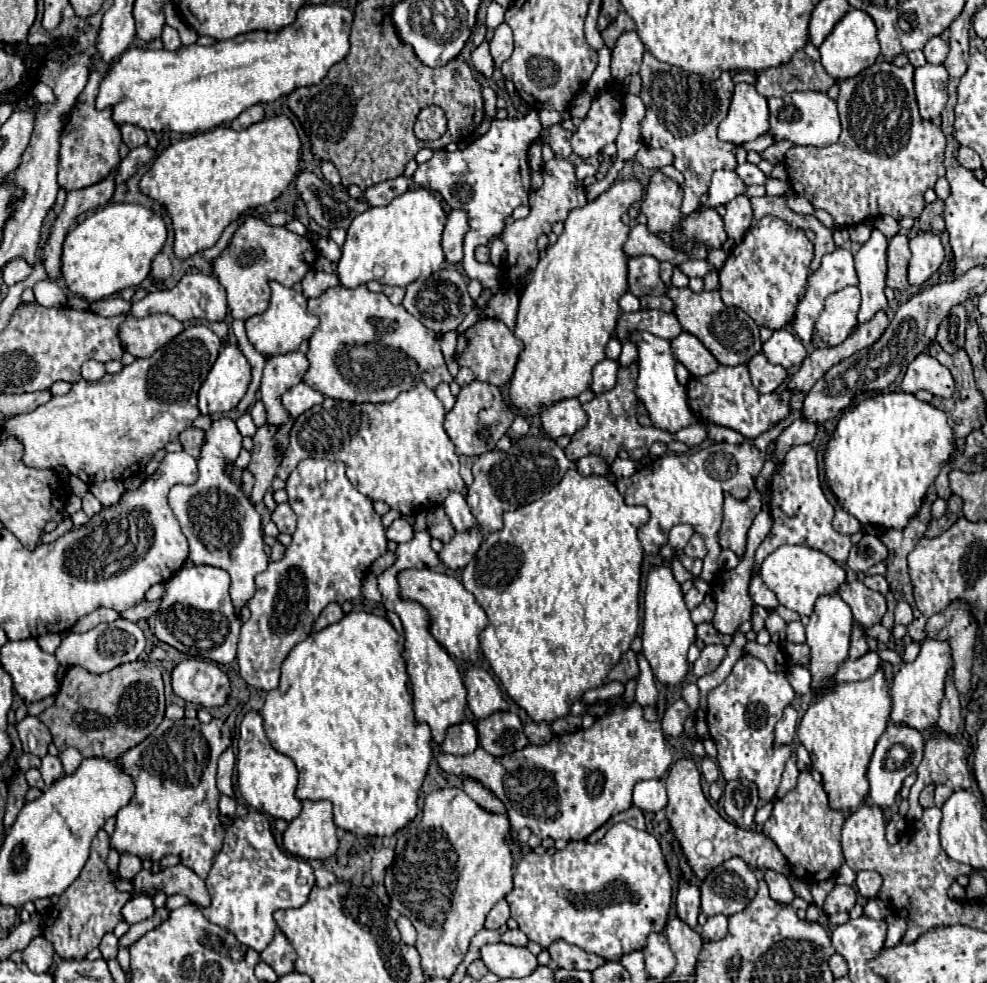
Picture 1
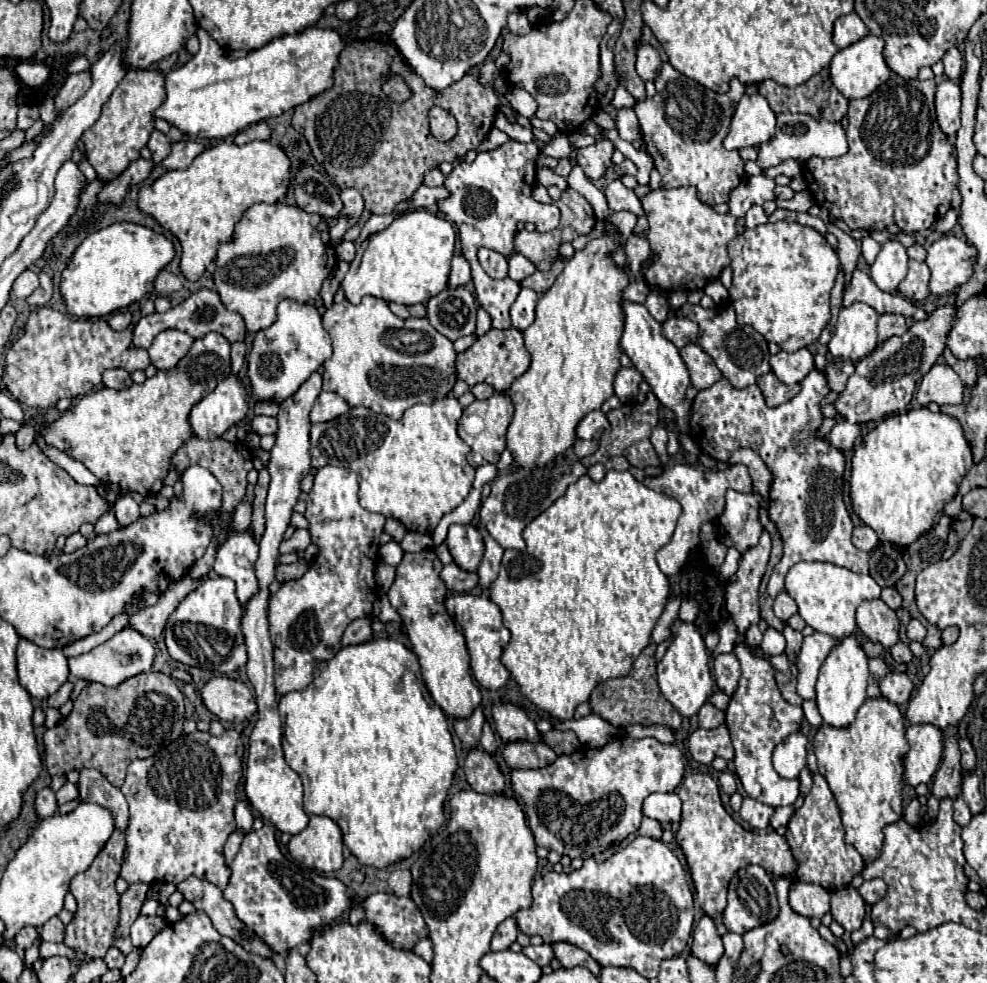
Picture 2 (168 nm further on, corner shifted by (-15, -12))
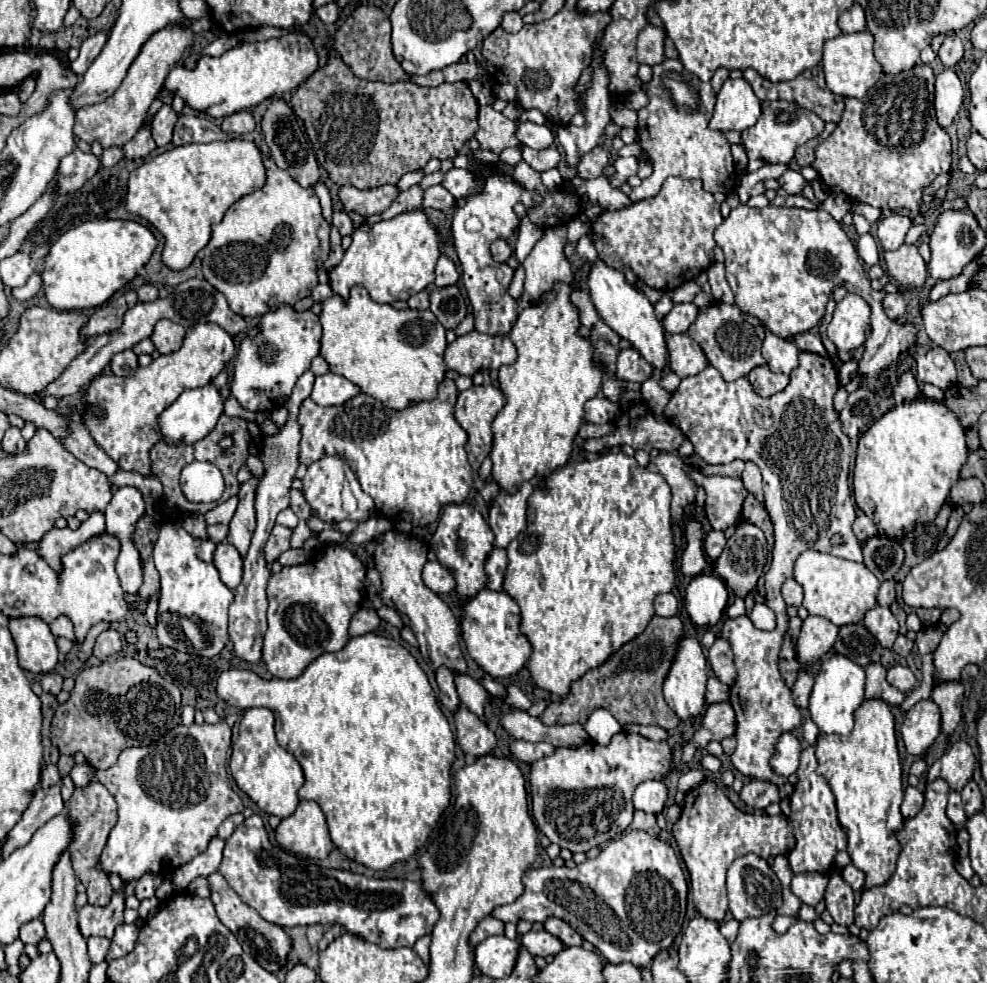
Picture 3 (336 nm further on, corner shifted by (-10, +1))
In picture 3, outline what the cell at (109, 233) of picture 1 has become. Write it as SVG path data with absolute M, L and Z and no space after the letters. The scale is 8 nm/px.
M132 220L84 222L54 242L44 260L44 292L56 310L86 310L104 304L114 292L138 276L158 246L156 236Z

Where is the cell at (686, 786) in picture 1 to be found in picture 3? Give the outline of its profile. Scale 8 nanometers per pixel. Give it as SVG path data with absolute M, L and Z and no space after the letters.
M708 778L686 792L682 814L672 828L672 834L690 874L692 902L704 918L714 922L720 922L728 910L726 870L738 856L756 852L760 858L774 858L780 854L790 854L794 848L792 826L784 814L746 814L724 796L714 780Z

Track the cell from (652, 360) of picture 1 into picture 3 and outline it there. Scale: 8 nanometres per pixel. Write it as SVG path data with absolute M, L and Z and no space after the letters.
M602 260L594 262L586 280L592 304L596 306L600 318L622 338L632 344L634 350L642 354L642 358L652 364L652 368L662 374L668 366L668 348L666 348L666 336L662 330L660 320L654 314L654 306L650 300L644 296L642 290L634 288L632 284L626 282L624 274L620 270L614 270L606 266Z

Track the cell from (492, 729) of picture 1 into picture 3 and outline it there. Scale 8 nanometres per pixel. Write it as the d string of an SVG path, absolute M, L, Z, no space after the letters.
M512 740L510 742L510 754L520 760L520 762L536 762L544 756L550 756L554 752L554 746L552 744L546 744L546 742L524 742L524 740Z

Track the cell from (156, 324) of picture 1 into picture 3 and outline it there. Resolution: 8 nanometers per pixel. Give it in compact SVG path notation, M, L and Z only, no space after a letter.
M166 318L158 320L150 340L160 354L172 354L172 352L180 350L180 346L182 346L184 328L172 320L166 320Z

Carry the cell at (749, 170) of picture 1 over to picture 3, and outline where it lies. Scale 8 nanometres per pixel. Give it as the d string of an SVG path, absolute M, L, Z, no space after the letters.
M786 170L778 178L778 182L780 182L780 188L784 188L788 194L800 194L802 188L804 188L804 184L806 184L806 180L802 178L802 174L796 172L796 170Z

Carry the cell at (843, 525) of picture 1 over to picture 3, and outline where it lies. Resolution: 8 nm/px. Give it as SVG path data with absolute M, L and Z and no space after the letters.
M858 510L858 514L856 514L856 520L854 520L854 534L856 534L856 538L860 540L860 542L866 542L868 538L872 538L872 536L876 536L878 534L878 528L876 528L876 524L864 514L864 512L860 512Z

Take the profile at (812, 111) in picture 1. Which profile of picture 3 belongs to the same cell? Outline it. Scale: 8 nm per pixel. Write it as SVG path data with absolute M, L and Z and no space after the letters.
M776 100L776 102L762 102L762 116L760 120L742 132L742 146L748 152L748 158L762 158L770 164L788 164L794 158L794 150L802 146L804 142L820 136L824 132L824 120L816 116L814 112L800 108L794 102L786 100Z

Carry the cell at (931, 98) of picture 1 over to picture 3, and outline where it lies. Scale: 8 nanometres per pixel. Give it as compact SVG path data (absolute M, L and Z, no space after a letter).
M944 68L936 76L936 92L934 92L934 110L936 120L942 128L948 128L956 118L964 100L964 86L952 68Z

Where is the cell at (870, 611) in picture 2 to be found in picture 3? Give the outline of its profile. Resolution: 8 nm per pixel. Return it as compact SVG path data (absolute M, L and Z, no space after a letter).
M876 604L872 610L866 612L864 626L872 632L872 636L876 636L882 646L892 648L894 638L898 636L898 620L890 612L890 608Z

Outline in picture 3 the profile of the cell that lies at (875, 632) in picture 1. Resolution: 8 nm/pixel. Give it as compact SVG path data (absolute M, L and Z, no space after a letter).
M898 636L896 638L896 642L894 642L894 646L892 646L892 650L896 652L896 654L900 654L900 656L908 656L908 652L912 650L912 646L914 646L914 642L910 640L910 638L906 638L906 636Z

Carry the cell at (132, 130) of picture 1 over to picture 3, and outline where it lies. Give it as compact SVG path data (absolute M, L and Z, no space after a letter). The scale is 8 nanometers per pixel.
M166 104L154 116L154 120L150 124L150 130L152 130L152 138L154 138L154 142L158 146L168 146L170 144L172 128L174 128L176 118L178 118L178 114L170 106L166 106Z

